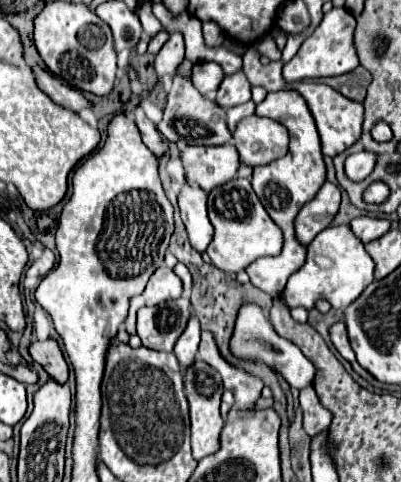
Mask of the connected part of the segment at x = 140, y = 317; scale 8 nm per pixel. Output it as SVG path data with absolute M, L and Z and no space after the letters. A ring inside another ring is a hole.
M187 297L169 299L155 307L141 307L137 313L137 335L147 349L173 351L175 341L187 327L191 317L191 303Z

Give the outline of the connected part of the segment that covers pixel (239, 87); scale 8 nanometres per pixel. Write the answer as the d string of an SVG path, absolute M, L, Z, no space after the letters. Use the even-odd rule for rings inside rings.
M237 71L233 75L225 75L219 89L217 89L217 105L223 109L247 103L251 99L251 85L243 71Z

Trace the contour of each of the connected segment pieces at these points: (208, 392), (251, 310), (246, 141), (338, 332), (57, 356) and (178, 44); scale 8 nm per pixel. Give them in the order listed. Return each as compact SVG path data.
M197 359L195 365L185 371L185 395L189 401L189 415L191 415L191 445L193 445L193 457L197 461L219 451L219 433L223 429L223 419L219 415L221 393L223 393L223 383L219 379L219 373L215 373L211 365L201 363L201 359Z
M245 303L239 311L239 319L235 323L235 335L231 337L231 351L237 355L237 357L245 357L245 359L251 359L251 357L257 357L261 361L265 361L267 365L271 365L275 371L279 371L287 383L295 389L305 389L313 383L315 379L315 365L301 353L301 349L297 345L293 345L291 341L279 337L275 333L275 329L271 329L271 323L267 319L267 315L261 311L261 307L257 305L249 305Z
M251 115L239 121L233 133L233 141L241 163L257 167L283 157L287 153L289 135L281 123Z
M339 321L339 323L335 323L335 325L331 327L331 341L333 341L333 345L337 347L337 351L339 351L339 353L349 361L349 363L353 363L353 361L355 361L355 353L353 353L351 345L349 345L345 325L343 325L341 321Z
M53 339L33 341L29 347L29 353L51 375L53 381L67 383L69 369L67 369L67 363L63 359L63 353L61 353L57 341L53 341Z
M171 33L169 41L163 45L163 49L155 57L155 73L157 81L163 81L165 77L175 77L179 65L183 63L185 57L185 43L181 33Z

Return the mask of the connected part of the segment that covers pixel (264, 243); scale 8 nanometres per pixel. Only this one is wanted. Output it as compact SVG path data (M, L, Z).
M233 179L223 187L215 187L209 193L209 219L215 227L215 237L207 249L207 255L215 267L225 273L239 273L247 269L255 259L265 255L279 255L283 247L283 233L267 215L265 207L257 199L247 179Z

